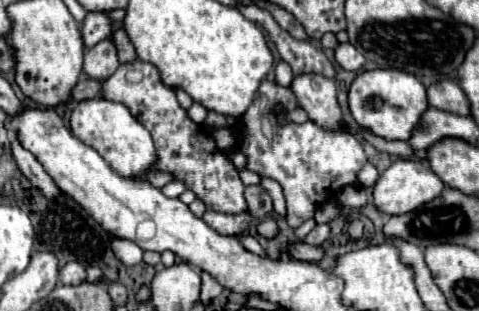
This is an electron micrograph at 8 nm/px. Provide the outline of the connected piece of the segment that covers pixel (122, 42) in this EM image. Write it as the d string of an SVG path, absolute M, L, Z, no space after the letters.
M115 30L115 32L111 34L111 40L115 42L117 52L119 52L119 60L121 60L123 64L137 60L137 52L135 52L135 48L133 48L131 40L127 38L125 30Z

